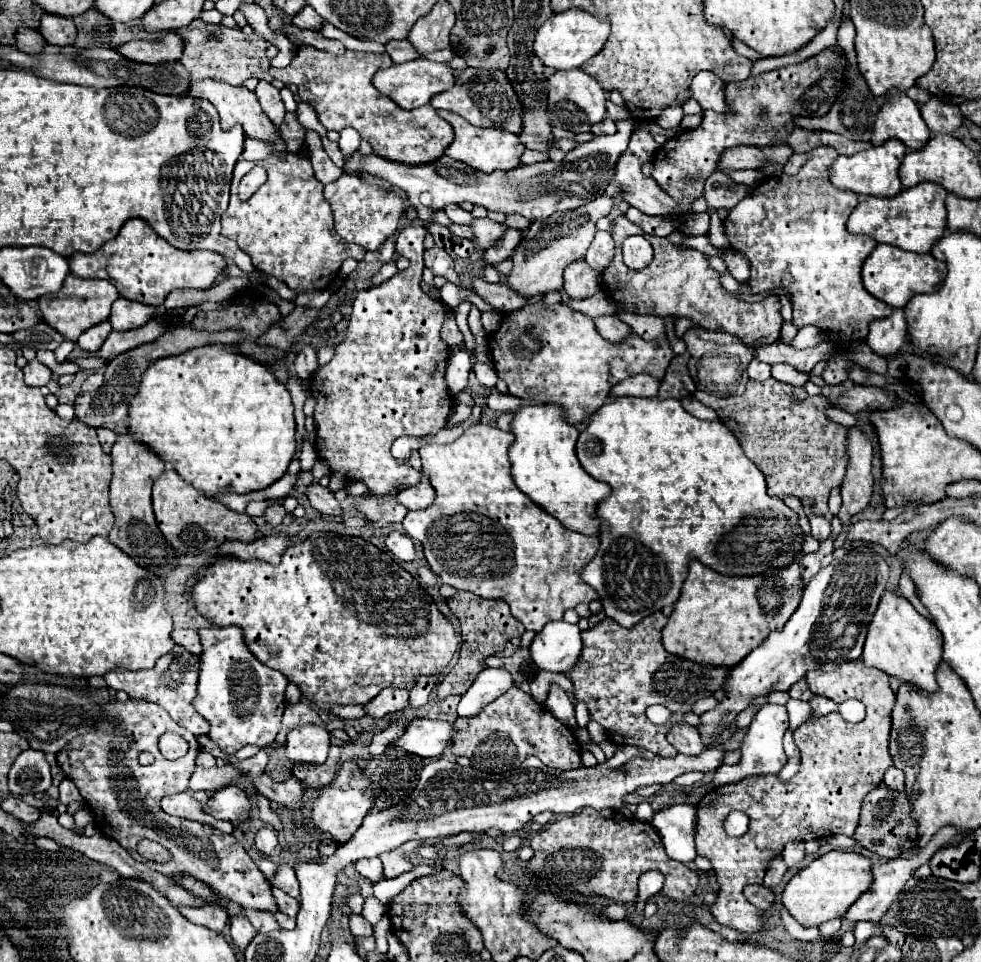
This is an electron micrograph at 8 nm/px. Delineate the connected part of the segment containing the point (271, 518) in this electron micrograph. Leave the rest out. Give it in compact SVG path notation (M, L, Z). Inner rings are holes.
M274 501L274 503L266 509L266 513L264 513L266 521L268 521L272 527L280 525L280 523L282 523L282 519L284 519L286 515L288 515L288 511L282 507L282 503L280 503L280 501Z

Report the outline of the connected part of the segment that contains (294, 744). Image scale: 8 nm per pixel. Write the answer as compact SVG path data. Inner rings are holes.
M302 725L288 733L286 757L294 763L324 763L330 747L330 731L322 725Z

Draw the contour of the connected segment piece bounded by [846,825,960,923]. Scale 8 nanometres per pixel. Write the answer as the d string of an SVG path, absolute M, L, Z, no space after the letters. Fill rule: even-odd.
M944 825L944 827L940 827L940 831L938 831L924 847L916 847L916 851L914 851L912 857L896 857L896 859L888 859L888 861L872 861L872 875L874 875L872 885L870 885L870 889L864 891L864 895L860 895L858 901L846 911L846 917L848 917L850 921L854 921L854 923L858 923L858 921L880 921L882 915L886 915L888 907L890 907L890 905L894 903L894 899L898 897L898 893L902 891L902 887L906 885L906 881L914 875L914 871L916 871L920 865L928 863L930 857L932 857L942 845L950 843L950 839L956 837L956 835L960 835L960 829L958 829L958 827L954 827L954 825Z

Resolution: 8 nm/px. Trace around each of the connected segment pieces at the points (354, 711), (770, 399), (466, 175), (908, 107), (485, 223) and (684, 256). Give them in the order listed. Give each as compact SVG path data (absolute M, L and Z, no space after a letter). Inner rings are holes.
M334 705L330 711L334 711L334 715L340 717L340 719L358 719L358 717L364 715L362 707L358 707L358 705L348 705L348 707L338 707L338 705Z
M768 379L768 381L748 381L746 383L746 391L740 397L714 397L708 395L704 391L696 391L694 399L698 399L700 403L712 407L718 415L720 421L734 433L734 437L738 439L740 447L744 449L744 453L760 467L760 471L766 477L768 483L768 495L772 497L788 497L794 495L800 501L810 499L810 509L816 515L824 515L828 511L828 495L834 487L838 487L844 479L844 471L846 471L846 427L834 423L832 419L826 417L826 411L830 407L840 407L844 411L864 411L864 409L892 409L896 407L896 401L888 397L886 401L886 391L882 387L866 387L866 385L854 385L852 389L844 391L840 395L838 401L832 401L824 395L814 395L808 397L804 401L796 401L792 395L792 385L782 383L778 379Z
M632 119L616 121L618 131L614 135L598 135L592 141L580 143L572 151L566 153L564 161L544 161L536 165L516 167L512 171L494 171L490 175L474 171L466 167L466 163L458 163L446 155L438 157L434 163L424 165L404 165L398 161L382 159L380 155L362 155L354 151L348 159L344 159L344 171L354 173L370 173L380 177L394 187L406 191L408 201L418 209L418 217L422 221L432 221L430 215L436 209L444 209L450 203L470 201L472 205L482 205L488 211L500 213L520 213L528 221L542 221L556 211L576 209L590 199L600 197L608 183L614 177L614 165L622 151L626 151L630 135L632 135Z
M906 93L886 95L880 107L872 131L872 145L880 145L888 139L900 139L908 149L918 149L930 139L930 129L922 121L918 103Z
M472 219L470 229L474 233L474 239L472 239L474 245L480 251L486 251L502 237L502 233L506 231L506 225L500 225L500 223L490 221L490 219Z
M618 215L612 219L610 233L616 241L616 255L608 269L602 273L602 291L616 303L632 303L636 305L638 313L650 313L660 317L688 317L704 329L730 331L752 349L776 343L780 339L780 325L784 319L780 315L780 299L776 295L768 295L766 299L754 303L740 301L736 295L732 295L720 285L718 273L710 267L704 253L674 245L668 237L648 235L636 223L628 221L626 215ZM630 235L644 235L654 249L652 263L638 271L626 267L626 263L622 261L620 245Z

